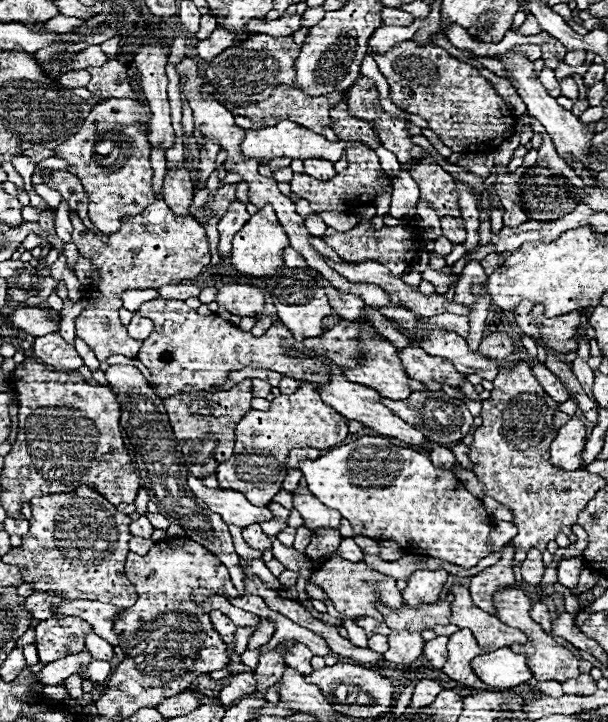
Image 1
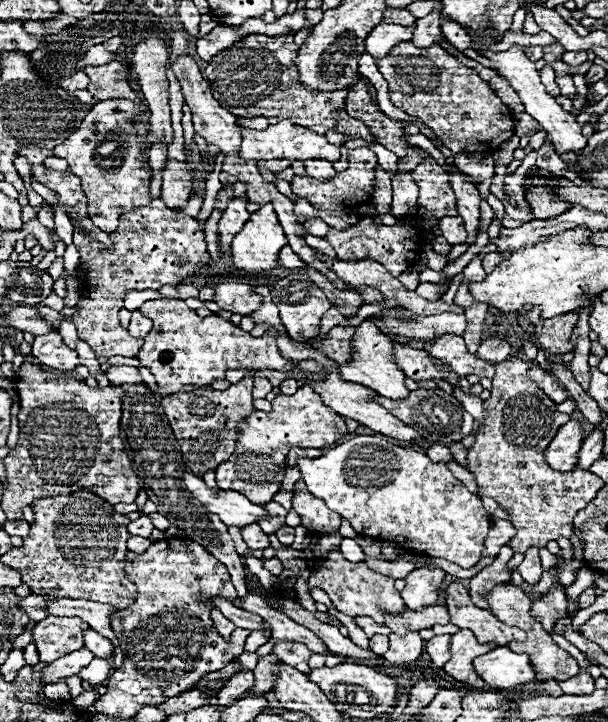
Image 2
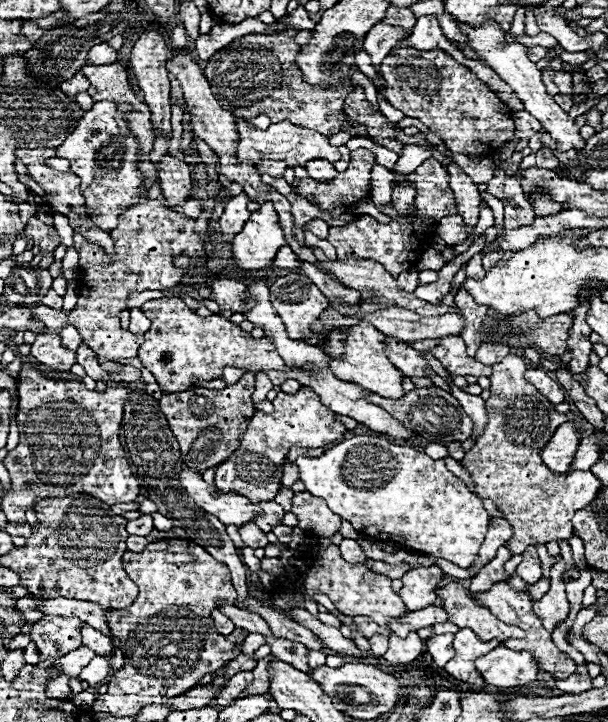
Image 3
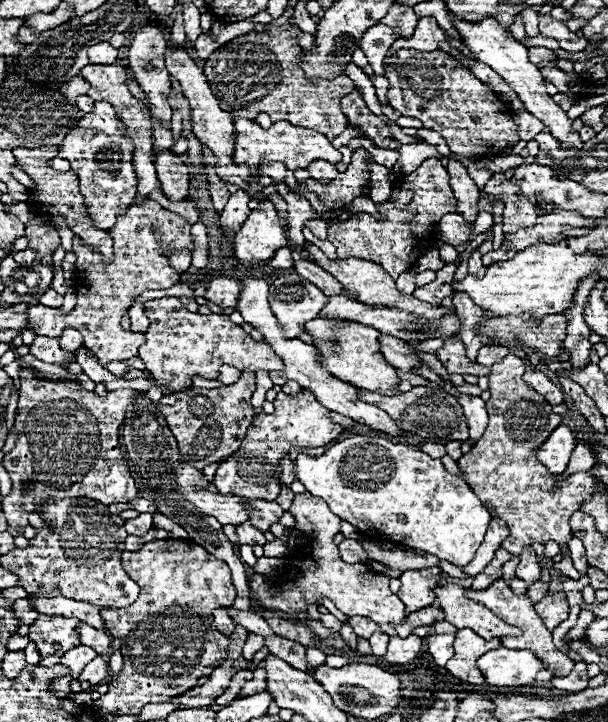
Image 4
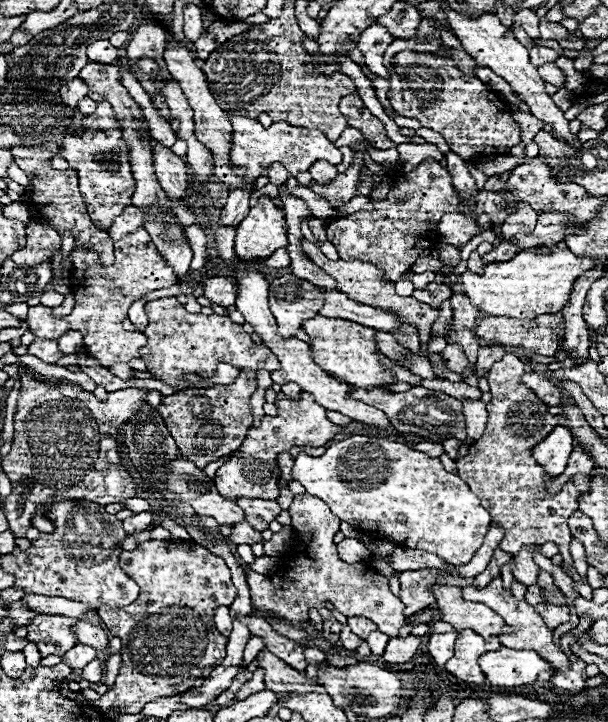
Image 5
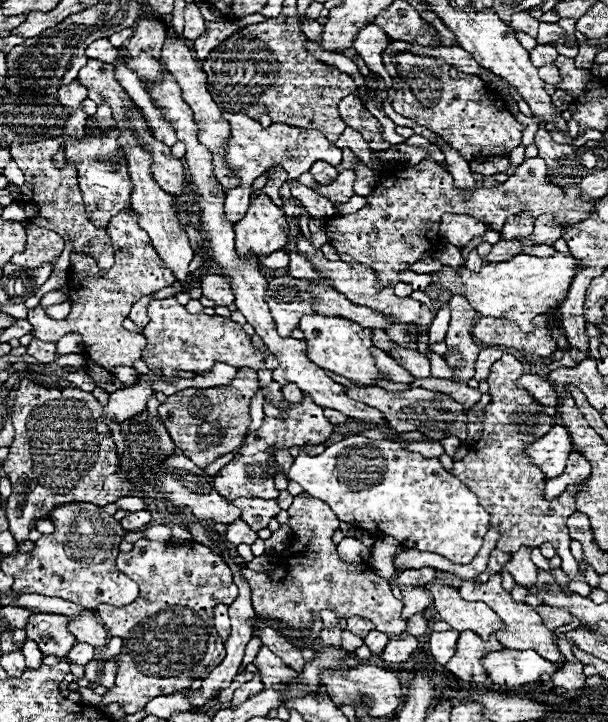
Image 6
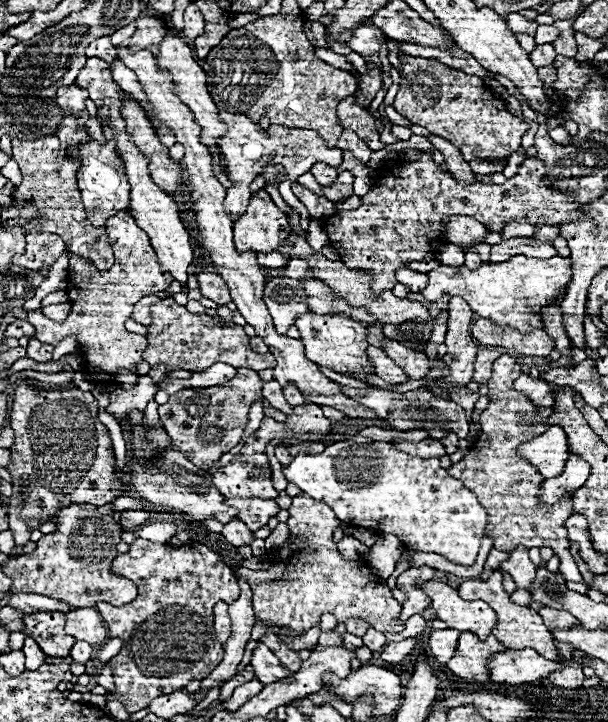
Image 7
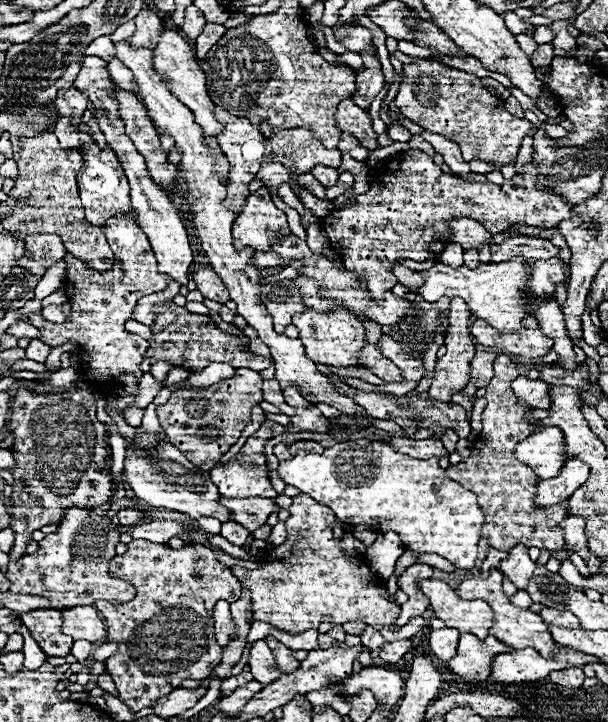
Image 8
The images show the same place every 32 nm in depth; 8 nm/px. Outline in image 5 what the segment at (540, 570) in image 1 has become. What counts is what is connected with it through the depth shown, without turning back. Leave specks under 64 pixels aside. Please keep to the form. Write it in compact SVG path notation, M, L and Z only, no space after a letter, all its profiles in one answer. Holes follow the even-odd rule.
M526 546L522 548L522 552L518 552L514 556L516 564L514 564L514 578L518 582L524 582L524 584L534 584L538 580L538 574L540 574L540 568L534 564L534 548L532 546Z

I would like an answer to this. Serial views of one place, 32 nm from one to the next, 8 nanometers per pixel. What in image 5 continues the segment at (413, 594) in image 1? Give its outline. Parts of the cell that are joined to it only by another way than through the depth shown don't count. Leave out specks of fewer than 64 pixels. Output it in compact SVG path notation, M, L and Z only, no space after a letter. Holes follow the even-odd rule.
M422 568L422 570L406 570L400 572L400 600L406 604L404 616L412 616L424 608L430 608L436 600L430 588L436 584L440 570L438 568Z

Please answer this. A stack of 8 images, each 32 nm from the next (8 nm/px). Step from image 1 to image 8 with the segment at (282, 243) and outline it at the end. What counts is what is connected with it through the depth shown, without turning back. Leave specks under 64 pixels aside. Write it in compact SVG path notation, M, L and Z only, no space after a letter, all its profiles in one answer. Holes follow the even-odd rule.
M266 188L256 190L232 224L232 238L238 250L252 248L254 252L270 252L278 236L288 236L286 214L274 206Z

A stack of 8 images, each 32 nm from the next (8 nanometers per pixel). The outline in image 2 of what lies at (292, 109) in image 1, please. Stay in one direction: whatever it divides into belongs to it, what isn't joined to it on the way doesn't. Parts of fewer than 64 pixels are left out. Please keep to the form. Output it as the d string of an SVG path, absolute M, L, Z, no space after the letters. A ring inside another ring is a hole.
M250 34L238 42L234 42L230 48L222 50L218 56L212 58L212 62L206 66L204 76L212 86L212 94L218 102L222 102L222 108L238 112L244 110L244 118L258 118L264 116L268 118L268 124L276 124L280 120L292 120L298 126L310 128L318 134L324 134L326 130L334 128L334 118L332 112L338 108L338 104L344 104L348 88L346 90L336 90L336 92L322 92L322 94L312 94L308 88L298 84L298 68L294 64L298 56L298 44L292 42L294 34L286 36L264 36L264 34Z

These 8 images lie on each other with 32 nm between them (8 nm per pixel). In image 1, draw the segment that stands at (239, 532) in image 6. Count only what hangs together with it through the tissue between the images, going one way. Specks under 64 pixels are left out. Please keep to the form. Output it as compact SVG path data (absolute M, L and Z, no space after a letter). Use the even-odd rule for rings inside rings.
M252 524L250 528L242 528L242 536L256 550L262 550L264 552L264 550L270 550L272 548L272 540L262 532L260 524Z

